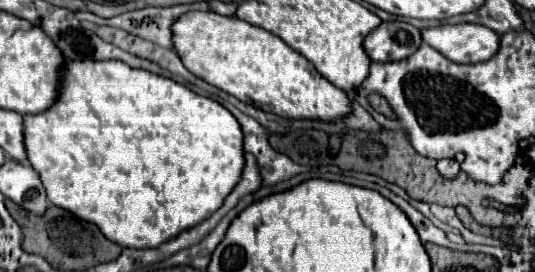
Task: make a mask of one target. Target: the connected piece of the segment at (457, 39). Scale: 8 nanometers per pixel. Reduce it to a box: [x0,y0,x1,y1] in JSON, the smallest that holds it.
[421,25,501,63]

